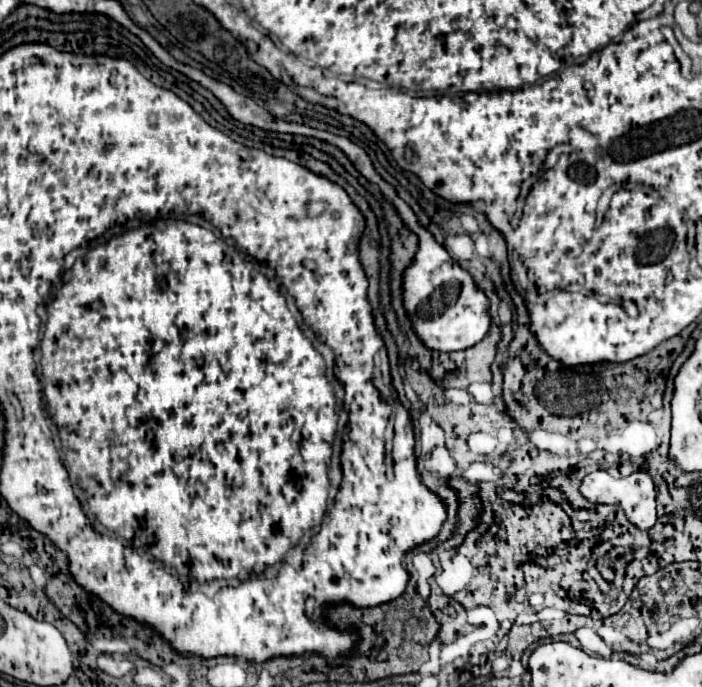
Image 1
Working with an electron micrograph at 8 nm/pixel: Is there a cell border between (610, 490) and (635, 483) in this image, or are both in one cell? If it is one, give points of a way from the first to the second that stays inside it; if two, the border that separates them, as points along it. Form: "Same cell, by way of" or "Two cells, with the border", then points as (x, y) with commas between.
Same cell, by way of (622, 490)

